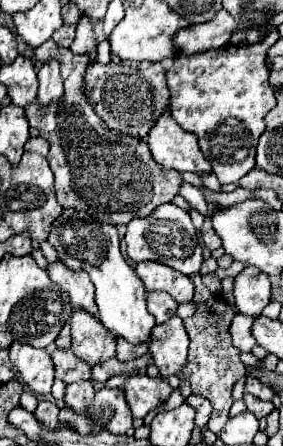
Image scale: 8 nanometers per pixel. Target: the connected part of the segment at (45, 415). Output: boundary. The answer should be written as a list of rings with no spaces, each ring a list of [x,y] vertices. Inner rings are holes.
[[[40,400],[34,416],[42,424],[48,426],[50,429],[54,429],[58,425],[58,412],[60,412],[60,408],[54,402]]]

